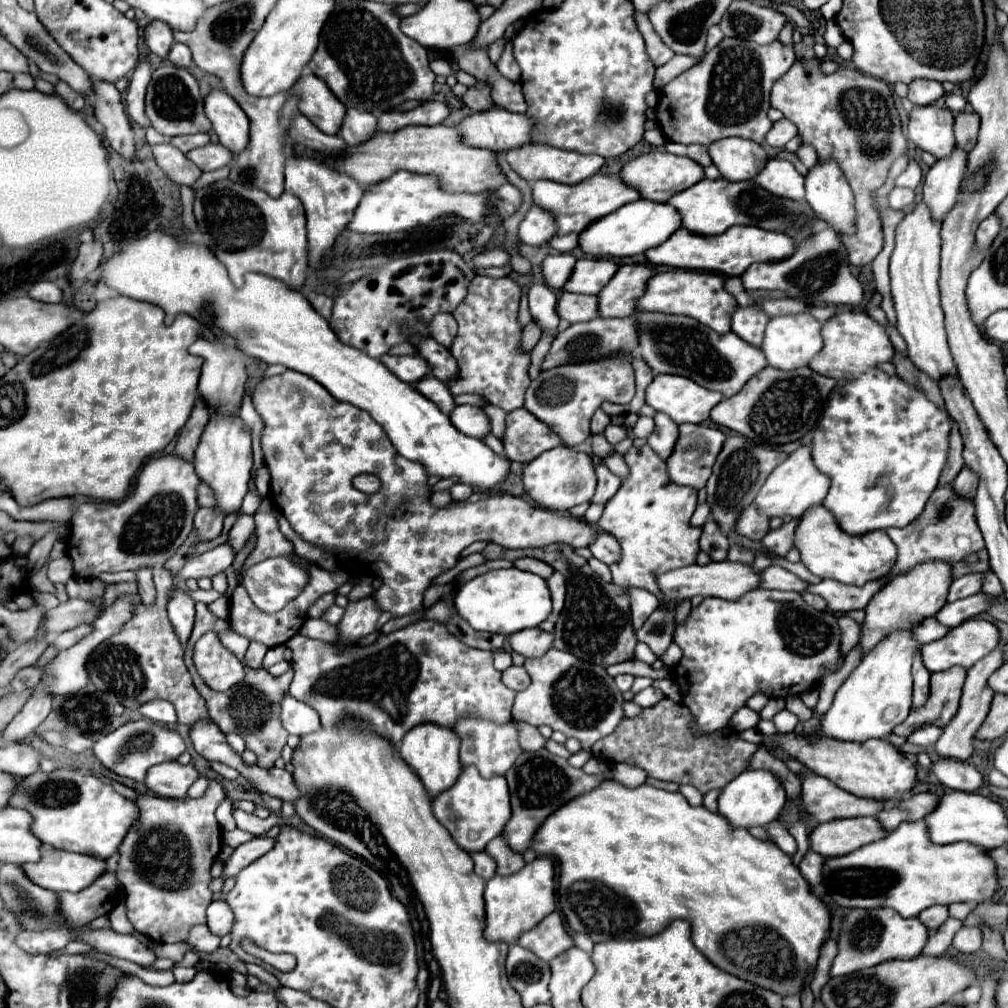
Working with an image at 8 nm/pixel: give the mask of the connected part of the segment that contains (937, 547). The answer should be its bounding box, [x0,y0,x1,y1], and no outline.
[886,484,984,580]

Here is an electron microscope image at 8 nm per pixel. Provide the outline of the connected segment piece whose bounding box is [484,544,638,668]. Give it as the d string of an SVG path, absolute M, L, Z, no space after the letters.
M488 544L484 548L484 556L488 560L496 560L496 558L516 560L522 556L534 556L538 560L548 562L556 572L566 576L568 594L566 594L564 610L560 612L560 616L556 620L554 648L570 652L570 654L578 656L580 660L588 660L588 662L600 664L604 668L626 662L634 656L634 646L638 640L632 630L632 618L630 618L630 598L628 598L630 588L624 590L622 586L604 582L600 576L596 576L592 572L592 568L588 566L588 560L578 556L572 546L550 544L540 550L512 552L512 550L504 550L496 544Z

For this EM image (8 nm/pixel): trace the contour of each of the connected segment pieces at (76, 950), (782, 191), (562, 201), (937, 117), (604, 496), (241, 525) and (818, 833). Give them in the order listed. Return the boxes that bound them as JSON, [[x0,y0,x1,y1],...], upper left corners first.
[[51,941,92,956],[754,160,804,200],[532,174,640,236],[908,106,956,160],[592,464,622,504],[228,516,254,554],[810,818,884,856]]

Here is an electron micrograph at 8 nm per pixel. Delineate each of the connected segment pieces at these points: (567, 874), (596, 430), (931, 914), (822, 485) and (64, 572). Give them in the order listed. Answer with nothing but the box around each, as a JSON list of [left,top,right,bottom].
[[530,780,830,998],[592,410,610,434],[918,906,948,928],[754,446,828,518],[48,556,74,584]]

